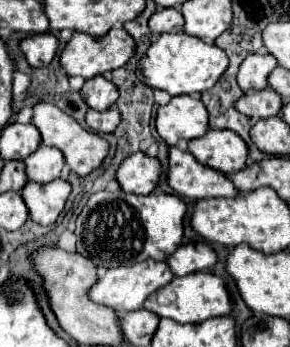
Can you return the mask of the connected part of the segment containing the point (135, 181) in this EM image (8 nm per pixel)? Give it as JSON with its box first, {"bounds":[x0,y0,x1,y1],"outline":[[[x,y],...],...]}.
{"bounds":[117,153,161,195],"outline":[[[145,153],[129,155],[117,169],[117,181],[123,191],[145,195],[155,189],[161,177],[161,163],[157,157]]]}

